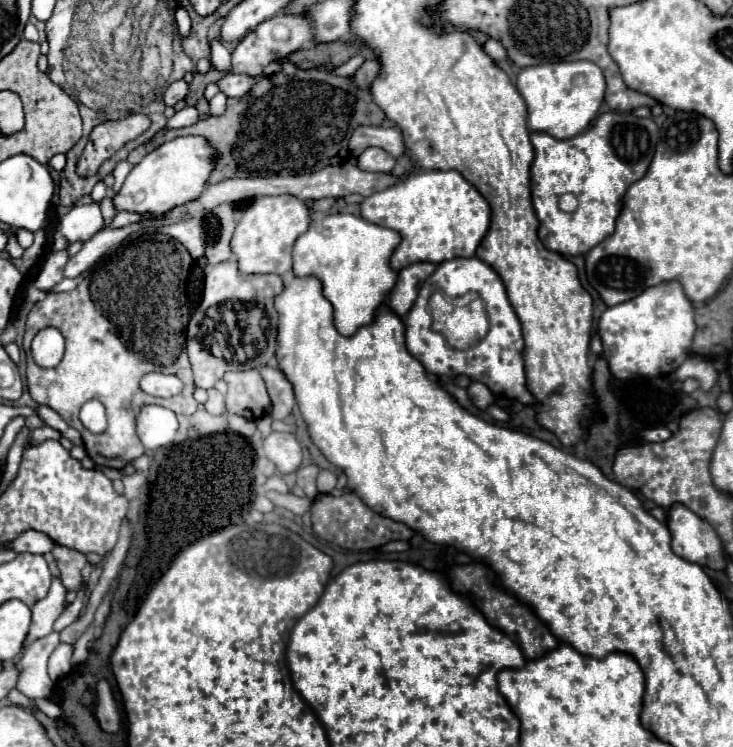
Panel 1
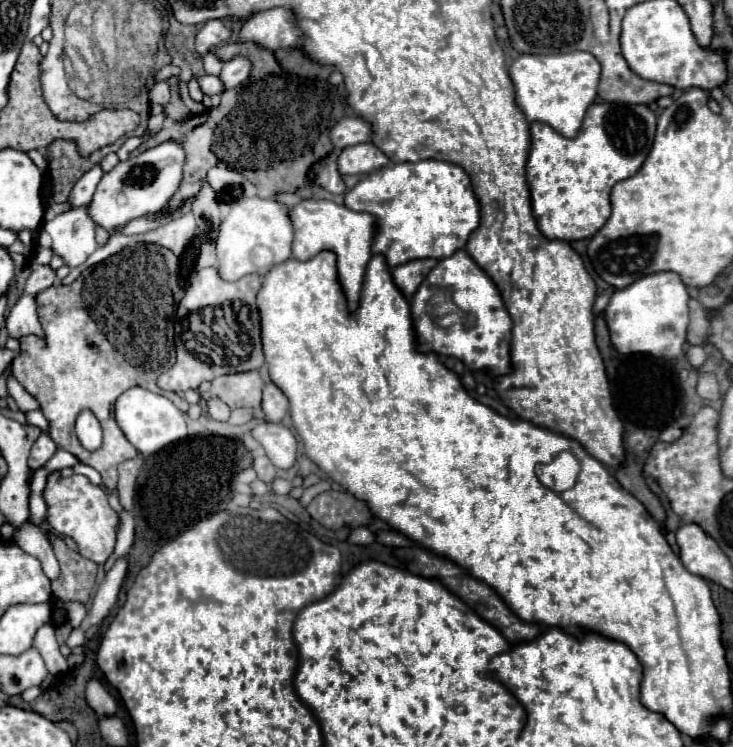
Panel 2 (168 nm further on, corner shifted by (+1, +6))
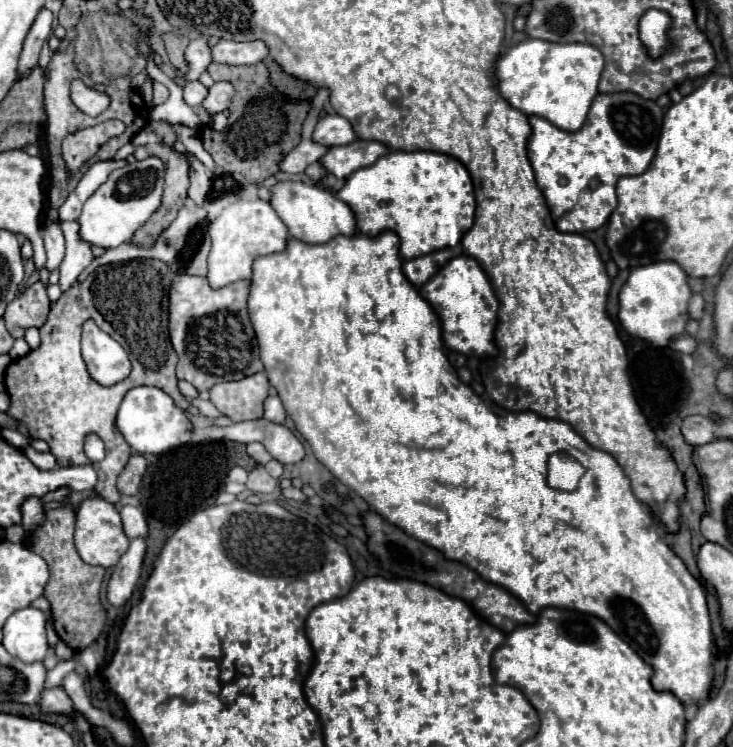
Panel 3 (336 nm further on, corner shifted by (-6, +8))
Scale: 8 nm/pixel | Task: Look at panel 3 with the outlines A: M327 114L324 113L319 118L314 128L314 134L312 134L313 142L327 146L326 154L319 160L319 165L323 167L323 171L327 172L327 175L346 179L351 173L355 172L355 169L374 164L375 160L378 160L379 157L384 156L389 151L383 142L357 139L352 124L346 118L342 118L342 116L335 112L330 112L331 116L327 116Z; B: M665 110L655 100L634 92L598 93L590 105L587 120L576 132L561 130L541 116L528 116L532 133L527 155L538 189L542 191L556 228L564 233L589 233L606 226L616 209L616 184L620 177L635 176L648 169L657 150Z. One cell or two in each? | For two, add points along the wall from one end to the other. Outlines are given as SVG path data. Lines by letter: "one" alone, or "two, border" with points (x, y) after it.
A: two, border (356, 140), (343, 145), (329, 145), (327, 147)
B: one

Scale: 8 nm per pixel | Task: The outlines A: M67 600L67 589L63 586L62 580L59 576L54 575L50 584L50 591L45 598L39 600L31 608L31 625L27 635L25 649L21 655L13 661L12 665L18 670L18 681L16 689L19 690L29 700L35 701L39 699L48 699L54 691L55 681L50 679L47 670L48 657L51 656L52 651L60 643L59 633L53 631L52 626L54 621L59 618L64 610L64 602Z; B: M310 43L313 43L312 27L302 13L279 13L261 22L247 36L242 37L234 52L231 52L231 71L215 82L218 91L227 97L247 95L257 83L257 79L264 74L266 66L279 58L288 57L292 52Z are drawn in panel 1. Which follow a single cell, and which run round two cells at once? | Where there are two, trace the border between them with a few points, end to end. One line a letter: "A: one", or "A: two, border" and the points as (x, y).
A: two, border (52, 630), (43, 637), (26, 643)
B: two, border (230, 71), (246, 73), (257, 78)

